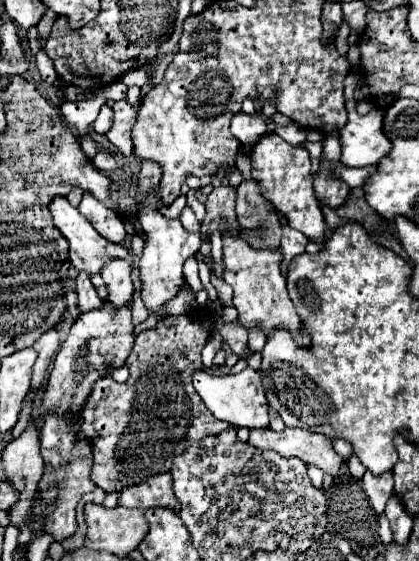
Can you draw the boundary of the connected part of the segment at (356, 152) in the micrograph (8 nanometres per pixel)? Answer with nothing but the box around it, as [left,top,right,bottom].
[339,73,391,167]

